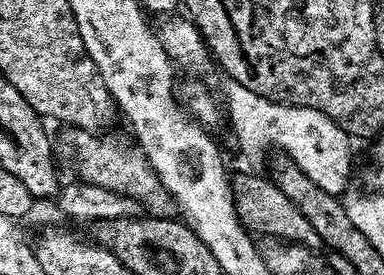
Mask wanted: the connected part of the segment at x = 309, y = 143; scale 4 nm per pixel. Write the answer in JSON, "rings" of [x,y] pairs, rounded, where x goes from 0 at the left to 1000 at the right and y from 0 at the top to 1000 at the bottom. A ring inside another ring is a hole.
{"rings":[[[591,276],[578,284],[578,298],[591,382],[586,411],[596,418],[628,556],[661,625],[688,618],[695,593],[690,545],[706,527],[750,564],[841,698],[878,713],[896,705],[914,629],[917,509],[865,429],[826,396],[706,371]]]}

